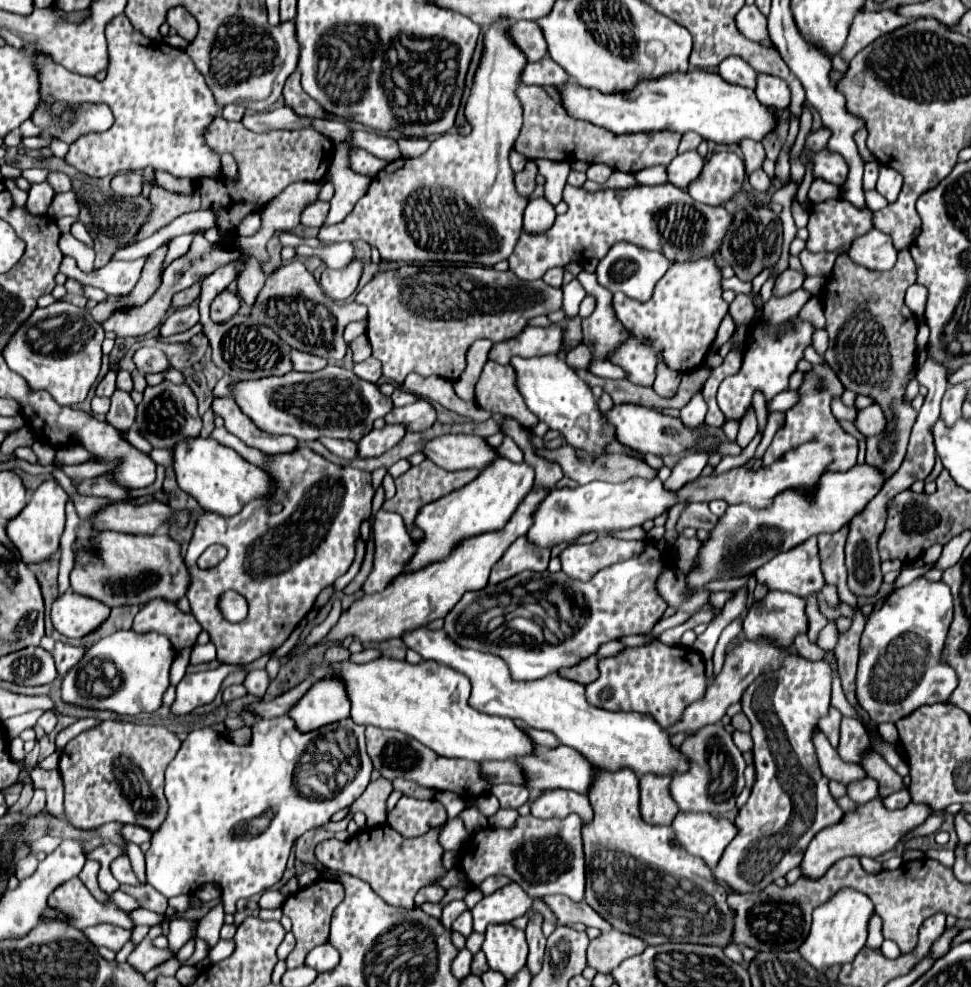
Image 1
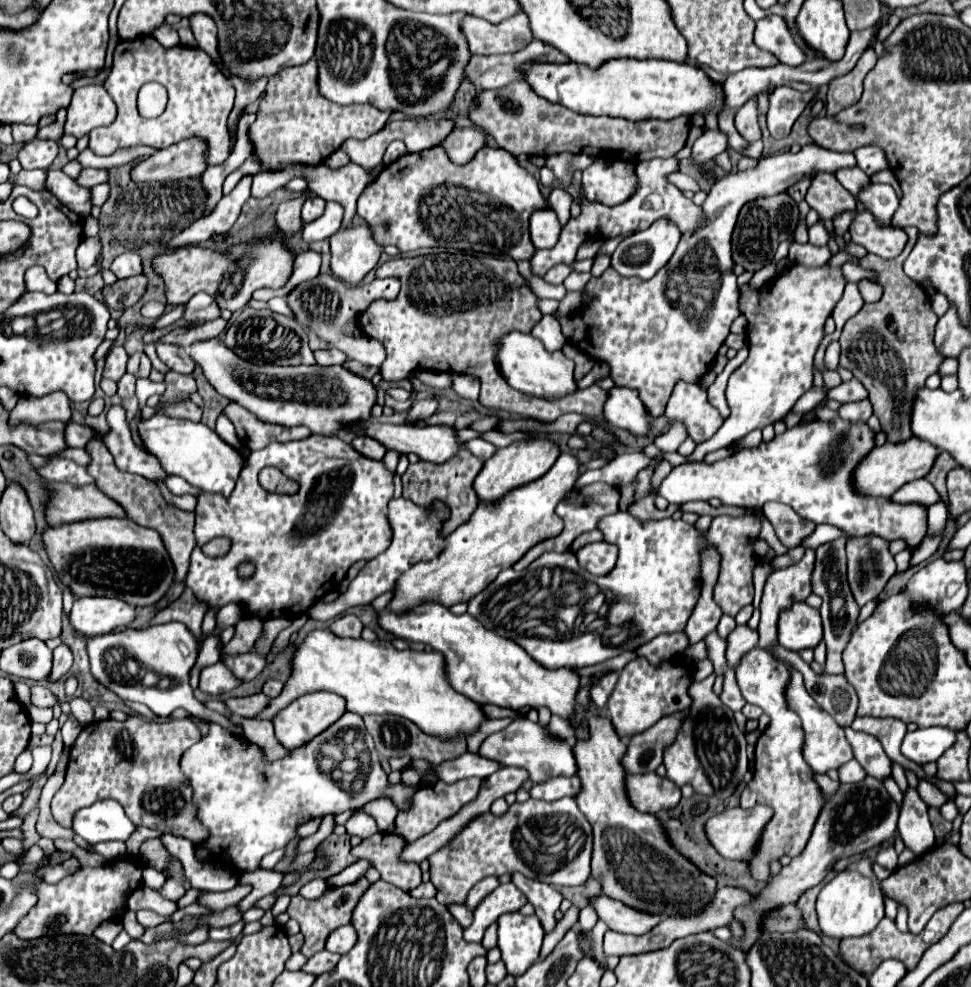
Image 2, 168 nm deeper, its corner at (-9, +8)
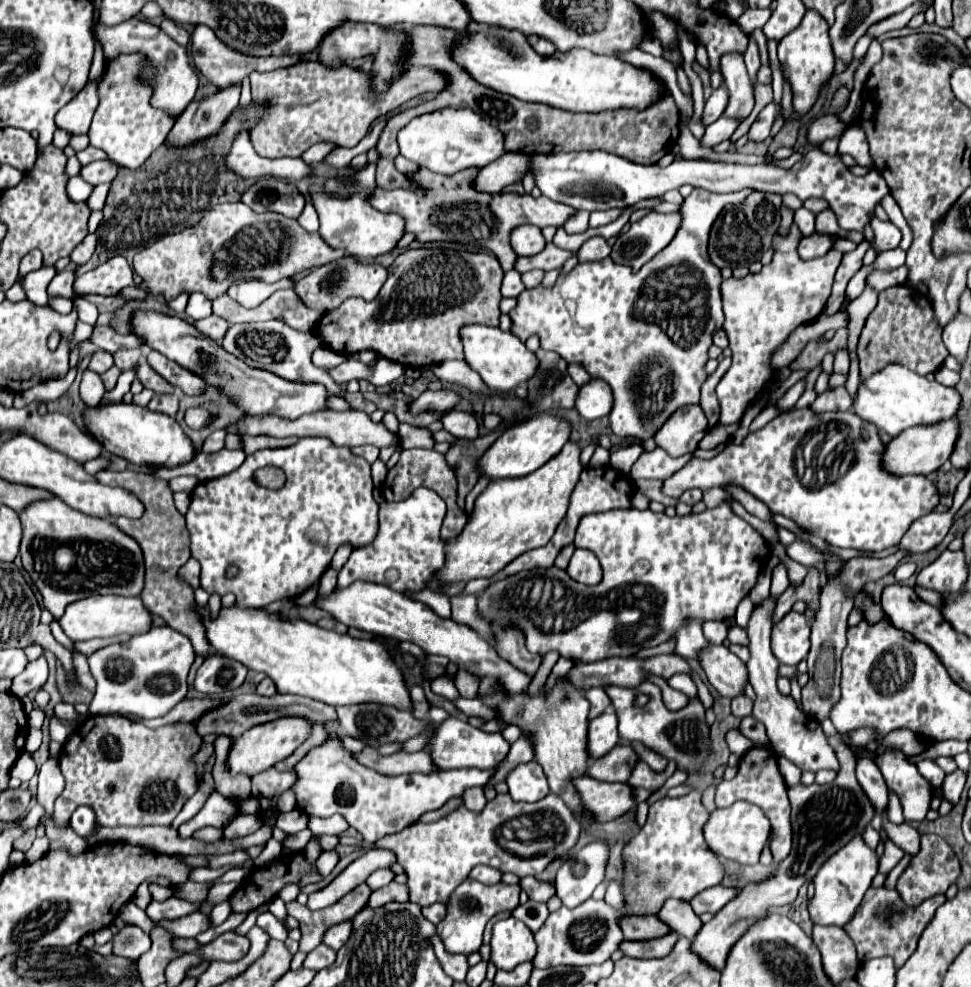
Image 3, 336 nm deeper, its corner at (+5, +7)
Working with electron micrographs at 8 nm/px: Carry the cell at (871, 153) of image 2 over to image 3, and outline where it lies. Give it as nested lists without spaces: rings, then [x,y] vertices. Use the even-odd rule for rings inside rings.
[[[857,125],[849,127],[849,129],[843,133],[843,137],[841,137],[841,141],[839,141],[838,144],[838,152],[853,155],[859,165],[871,165],[871,155],[867,137],[865,137],[863,129],[857,127]]]

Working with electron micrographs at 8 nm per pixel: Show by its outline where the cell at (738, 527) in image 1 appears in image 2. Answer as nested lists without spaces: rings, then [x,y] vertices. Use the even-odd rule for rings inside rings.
[[[911,438],[903,444],[883,444],[875,446],[869,454],[863,456],[863,460],[855,466],[853,472],[853,488],[861,496],[871,496],[871,498],[891,498],[895,490],[899,490],[905,482],[923,478],[933,462],[937,458],[937,448],[933,444],[927,444],[927,440],[921,438]]]

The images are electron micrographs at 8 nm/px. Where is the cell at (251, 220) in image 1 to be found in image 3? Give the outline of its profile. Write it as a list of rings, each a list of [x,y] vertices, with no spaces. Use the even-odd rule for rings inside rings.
[[[263,321],[263,323],[239,323],[229,329],[223,339],[223,349],[233,353],[237,359],[245,361],[249,367],[265,369],[295,383],[321,383],[329,395],[339,395],[341,387],[331,379],[325,369],[319,369],[311,363],[311,353],[321,345],[313,333],[295,331],[281,321]]]

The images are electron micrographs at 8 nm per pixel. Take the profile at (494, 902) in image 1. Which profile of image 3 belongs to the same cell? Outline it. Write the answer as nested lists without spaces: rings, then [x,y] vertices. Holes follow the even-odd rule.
[[[465,879],[463,883],[457,885],[457,891],[453,891],[447,899],[447,915],[445,919],[437,925],[437,933],[445,945],[445,949],[451,953],[455,951],[455,941],[461,941],[461,953],[467,957],[475,951],[479,951],[483,943],[483,929],[487,921],[497,915],[499,911],[513,911],[517,907],[517,893],[521,889],[515,885],[505,885],[505,883],[495,883],[495,885],[483,885],[473,879]]]

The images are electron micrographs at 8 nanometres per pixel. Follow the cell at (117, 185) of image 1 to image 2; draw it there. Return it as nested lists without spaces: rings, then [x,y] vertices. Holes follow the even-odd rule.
[[[183,140],[181,144],[173,144],[145,160],[139,160],[131,170],[131,178],[135,182],[177,182],[203,174],[205,168],[203,142]]]

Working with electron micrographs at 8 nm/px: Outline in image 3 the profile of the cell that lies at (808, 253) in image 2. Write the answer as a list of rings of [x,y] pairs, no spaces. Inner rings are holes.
[[[815,231],[809,237],[803,237],[799,243],[799,253],[803,259],[809,257],[821,257],[825,255],[833,245],[835,245],[835,237],[843,237],[843,235],[833,235],[833,233],[819,233]]]

